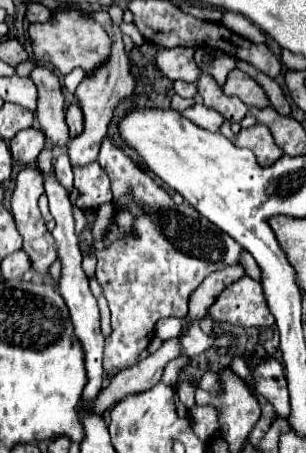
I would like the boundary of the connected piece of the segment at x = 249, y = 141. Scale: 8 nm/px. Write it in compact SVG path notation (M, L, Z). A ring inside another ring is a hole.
M255 123L249 129L241 129L235 139L235 145L251 149L261 167L271 167L283 155L283 151L275 145L271 131L261 123Z

